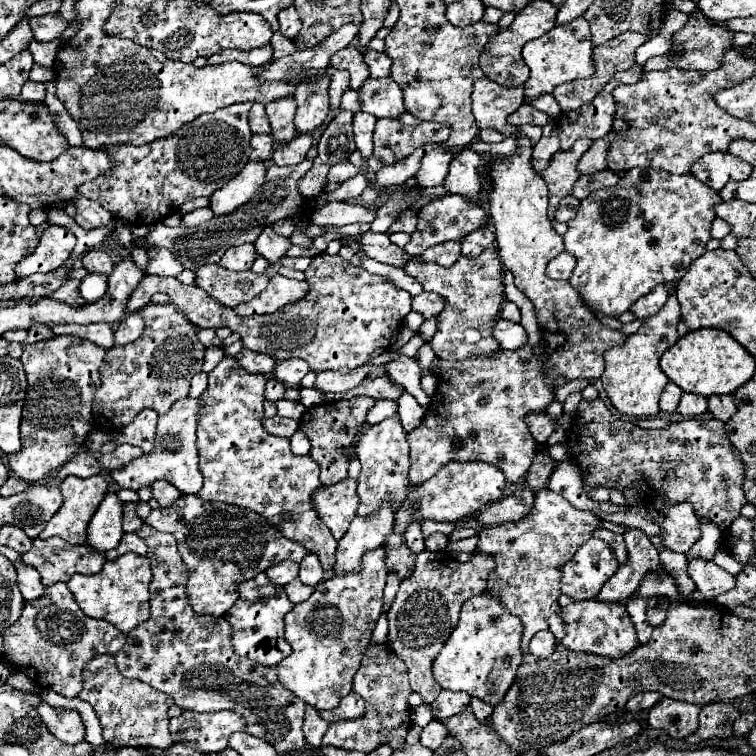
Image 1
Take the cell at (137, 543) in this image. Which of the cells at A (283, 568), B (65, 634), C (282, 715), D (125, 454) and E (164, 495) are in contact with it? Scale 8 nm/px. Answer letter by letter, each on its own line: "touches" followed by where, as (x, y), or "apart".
A: apart
B: apart
C: touches (143, 541)
D: apart
E: apart

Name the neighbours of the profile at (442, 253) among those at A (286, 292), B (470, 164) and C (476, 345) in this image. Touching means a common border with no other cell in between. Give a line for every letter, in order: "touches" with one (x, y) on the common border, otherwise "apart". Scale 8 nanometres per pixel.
A: apart
B: apart
C: touches (439, 263)

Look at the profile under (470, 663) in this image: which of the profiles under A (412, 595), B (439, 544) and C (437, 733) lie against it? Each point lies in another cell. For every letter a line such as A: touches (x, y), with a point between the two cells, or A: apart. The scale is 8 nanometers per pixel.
A: touches (448, 637)
B: apart
C: apart

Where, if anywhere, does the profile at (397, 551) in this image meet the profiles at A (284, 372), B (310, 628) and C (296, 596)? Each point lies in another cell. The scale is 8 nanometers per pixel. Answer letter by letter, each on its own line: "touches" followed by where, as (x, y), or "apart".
A: apart
B: touches (384, 558)
C: apart

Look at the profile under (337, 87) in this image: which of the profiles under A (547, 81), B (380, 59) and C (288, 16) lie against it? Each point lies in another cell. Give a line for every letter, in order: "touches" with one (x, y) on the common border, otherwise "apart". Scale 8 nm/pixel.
A: apart
B: apart
C: apart

